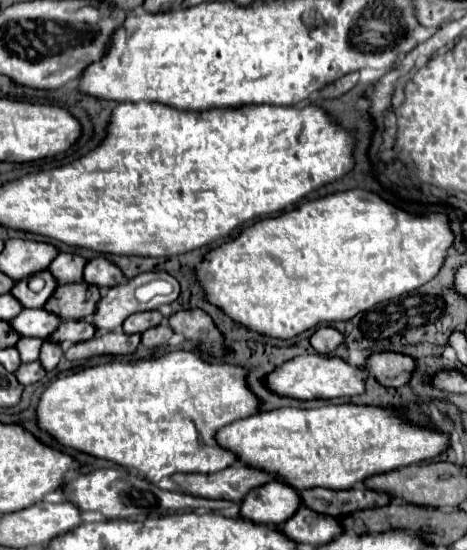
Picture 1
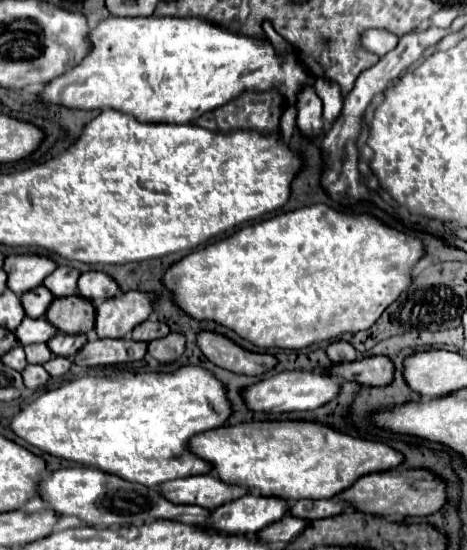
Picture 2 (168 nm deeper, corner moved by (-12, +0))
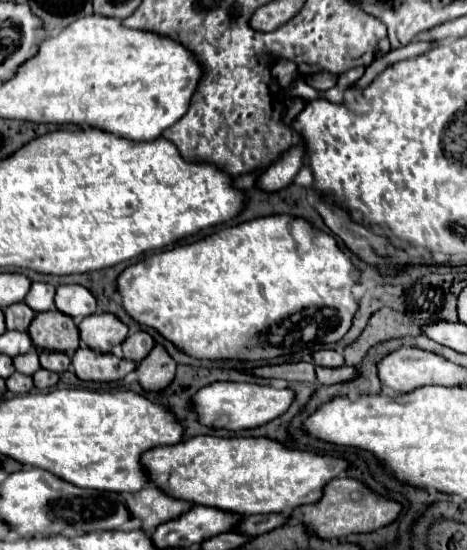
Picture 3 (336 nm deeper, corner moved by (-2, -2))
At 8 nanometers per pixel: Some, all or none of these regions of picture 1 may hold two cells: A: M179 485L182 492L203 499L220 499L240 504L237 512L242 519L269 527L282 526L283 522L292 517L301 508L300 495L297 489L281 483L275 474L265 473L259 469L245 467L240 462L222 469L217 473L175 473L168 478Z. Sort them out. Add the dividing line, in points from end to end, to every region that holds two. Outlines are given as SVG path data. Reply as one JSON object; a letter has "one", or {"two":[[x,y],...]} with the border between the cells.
{"A":{"two":[[277,479],[272,479],[253,488],[240,503]]}}

